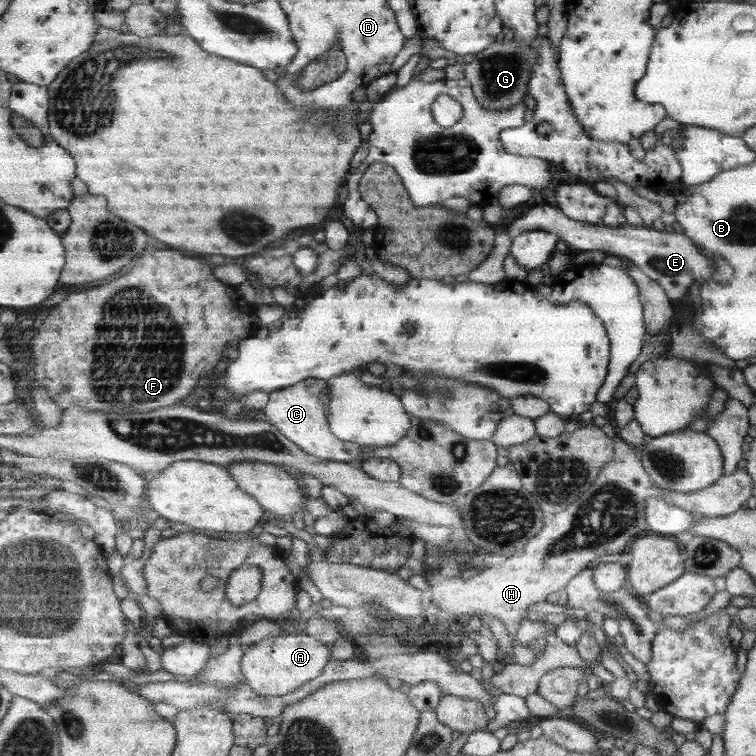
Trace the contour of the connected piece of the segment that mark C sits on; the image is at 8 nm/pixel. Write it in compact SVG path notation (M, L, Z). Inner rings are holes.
M310 377L300 381L298 385L274 390L270 393L270 401L265 406L265 414L269 421L298 446L317 458L328 461L356 463L366 448L357 442L346 441L336 436L328 418L328 405L332 404L332 390L329 381L323 378Z

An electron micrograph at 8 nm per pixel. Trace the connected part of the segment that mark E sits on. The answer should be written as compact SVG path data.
M540 201L527 212L522 213L520 217L516 217L512 223L501 225L499 229L514 239L532 230L552 232L567 242L570 252L599 250L602 255L619 257L638 266L644 274L660 284L667 296L672 299L678 299L687 294L695 280L702 284L708 281L708 277L714 273L711 259L703 256L700 250L692 244L692 240L684 236L684 233L658 231L652 227L639 227L627 222L624 223L624 226L619 227L609 227L598 223L590 224L578 218L569 217L558 205L552 203L546 204Z

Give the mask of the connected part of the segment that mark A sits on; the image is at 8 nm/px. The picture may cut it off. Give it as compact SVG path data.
M308 633L274 636L247 647L243 671L247 681L262 696L280 696L300 690L308 682L324 674L324 669L333 659L330 646Z

